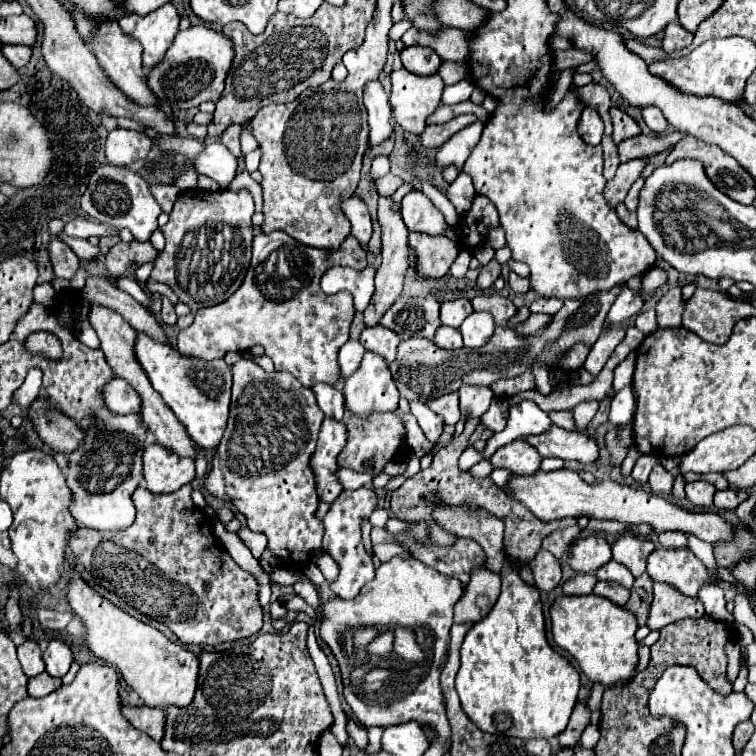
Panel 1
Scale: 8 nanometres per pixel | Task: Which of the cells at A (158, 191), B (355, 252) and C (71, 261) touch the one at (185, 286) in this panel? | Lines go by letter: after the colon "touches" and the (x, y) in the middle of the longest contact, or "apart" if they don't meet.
A: touches (175, 202)
B: touches (241, 282)
C: apart

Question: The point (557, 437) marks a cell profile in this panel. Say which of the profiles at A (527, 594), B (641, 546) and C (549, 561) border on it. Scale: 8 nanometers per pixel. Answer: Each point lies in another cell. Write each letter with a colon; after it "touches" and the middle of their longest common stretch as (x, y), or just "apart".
A: apart
B: apart
C: apart

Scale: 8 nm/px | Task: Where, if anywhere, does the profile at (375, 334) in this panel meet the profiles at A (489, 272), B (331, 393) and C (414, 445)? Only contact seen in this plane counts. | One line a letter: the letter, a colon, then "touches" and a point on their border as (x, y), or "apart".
A: apart
B: apart
C: apart

